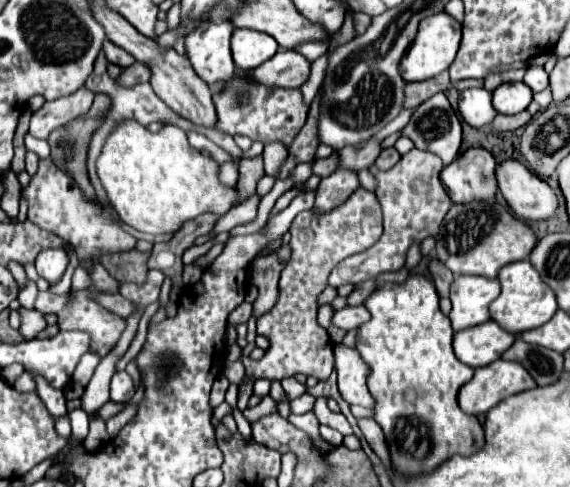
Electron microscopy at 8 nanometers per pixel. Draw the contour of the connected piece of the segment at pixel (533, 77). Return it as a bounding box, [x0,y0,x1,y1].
[523,64,549,92]

